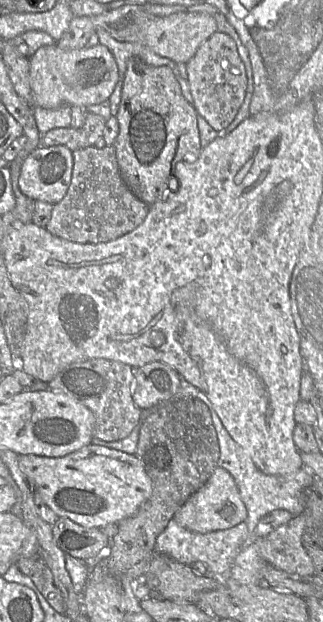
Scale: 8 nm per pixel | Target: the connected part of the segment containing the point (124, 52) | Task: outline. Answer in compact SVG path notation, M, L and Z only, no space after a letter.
M98 29L96 34L99 37L99 43L106 46L113 54L118 65L118 81L124 81L127 61L129 58L136 56L141 58L144 62L152 66L168 66L173 71L176 80L178 81L181 93L190 104L193 98L190 92L189 83L187 79L180 76L177 63L169 58L162 57L153 52L149 47L132 42L119 42L114 39L106 30Z

